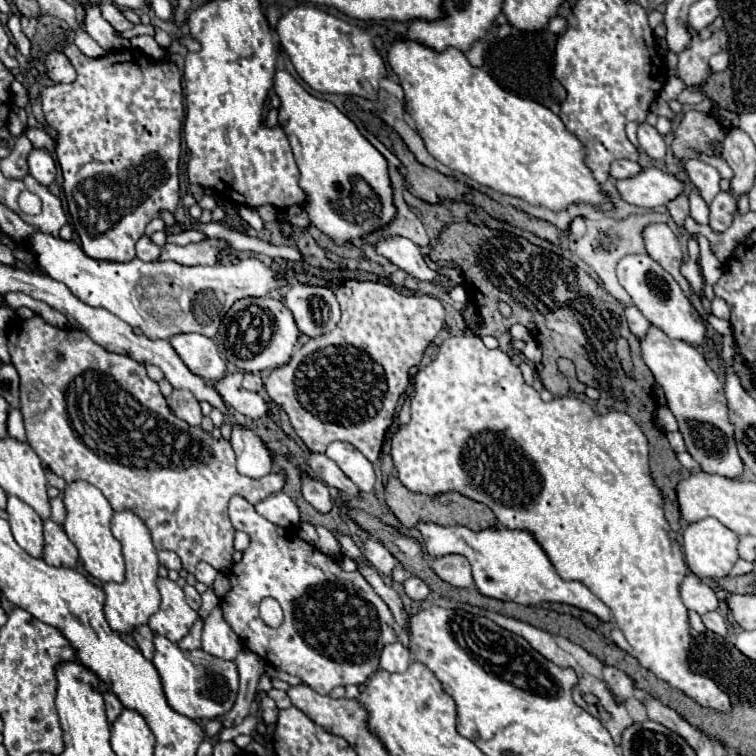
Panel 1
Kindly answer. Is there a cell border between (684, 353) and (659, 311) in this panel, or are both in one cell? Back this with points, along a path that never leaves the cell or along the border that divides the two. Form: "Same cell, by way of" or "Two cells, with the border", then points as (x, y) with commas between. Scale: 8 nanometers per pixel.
Two cells, with the border (633, 303), (651, 325), (660, 328), (670, 338), (684, 340), (684, 342), (688, 342), (688, 344), (696, 347)

